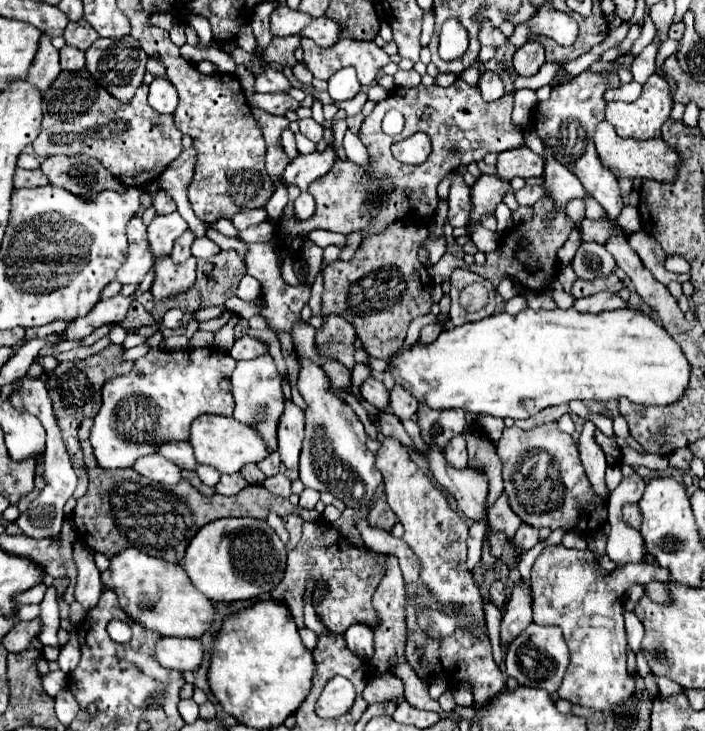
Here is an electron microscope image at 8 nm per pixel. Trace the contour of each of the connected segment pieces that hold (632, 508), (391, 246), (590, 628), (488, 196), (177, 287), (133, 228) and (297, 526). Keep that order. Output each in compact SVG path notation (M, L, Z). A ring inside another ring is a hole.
M626 504L622 508L622 516L624 516L624 522L632 528L640 528L642 524L642 516L640 516L640 510L638 510L638 504Z
M402 220L390 224L382 234L364 238L362 244L358 246L354 258L350 260L334 260L332 264L324 266L322 276L324 276L324 294L322 294L322 314L340 314L344 316L354 328L358 338L362 340L362 348L374 356L374 358L390 358L390 354L394 354L406 338L406 330L408 324L430 312L432 306L432 298L430 292L434 288L434 282L426 270L424 264L420 264L418 260L418 248L420 244L428 238L428 228L426 226L414 226L414 224L406 224Z
M562 544L546 546L532 566L532 596L534 622L556 624L564 632L570 648L570 666L558 688L560 698L570 704L588 706L594 710L610 710L614 704L628 700L634 694L634 678L626 670L628 636L620 600L624 592L636 584L650 580L666 582L670 572L660 564L626 564L620 570L606 572L588 550L570 550Z
M482 174L472 186L474 210L470 214L470 222L480 222L484 214L494 214L494 208L502 202L508 190L510 182L498 178L498 174Z
M190 256L184 264L174 264L172 260L162 260L156 264L156 280L152 284L152 296L156 300L176 298L190 292L196 280L196 258Z
M134 216L128 222L128 256L126 262L116 272L116 280L120 284L140 284L144 274L152 266L152 258L148 252L148 238L146 238L146 226L142 224L142 218Z
M288 514L286 518L284 518L284 524L286 524L286 530L290 532L290 542L286 544L286 552L290 552L294 545L296 545L300 541L300 535L302 534L302 525L304 520L300 518L300 516L296 516L296 514Z

